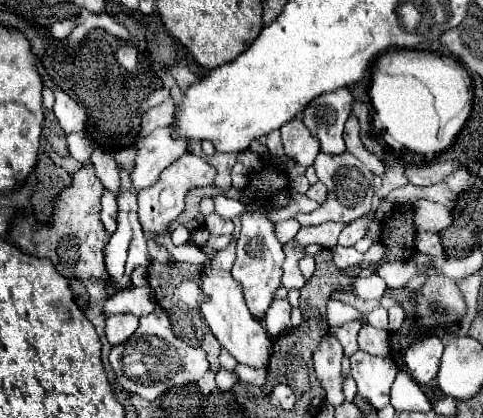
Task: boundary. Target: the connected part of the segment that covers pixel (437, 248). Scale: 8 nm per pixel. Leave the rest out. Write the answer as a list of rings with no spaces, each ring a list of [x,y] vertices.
[[[417,233],[417,237],[415,237],[415,249],[419,253],[431,255],[431,257],[441,257],[443,255],[441,239],[439,239],[437,233]]]

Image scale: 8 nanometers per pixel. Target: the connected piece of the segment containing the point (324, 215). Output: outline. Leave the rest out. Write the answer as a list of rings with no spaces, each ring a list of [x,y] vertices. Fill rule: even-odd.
[[[319,153],[313,163],[317,177],[327,185],[327,201],[313,213],[297,213],[295,221],[299,221],[301,227],[311,227],[311,225],[321,225],[325,221],[341,221],[341,223],[351,223],[359,217],[363,217],[373,199],[373,173],[351,153],[341,153],[341,155],[327,155]]]

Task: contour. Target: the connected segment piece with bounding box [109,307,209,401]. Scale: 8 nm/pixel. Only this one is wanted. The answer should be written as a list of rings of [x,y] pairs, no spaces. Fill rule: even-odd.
[[[155,307],[149,315],[141,317],[139,329],[131,335],[131,339],[111,349],[109,363],[117,375],[119,385],[125,391],[137,393],[149,401],[157,399],[169,387],[195,383],[209,371],[207,355],[201,349],[189,347],[181,339],[175,337],[175,333],[171,331],[169,317],[161,307]]]

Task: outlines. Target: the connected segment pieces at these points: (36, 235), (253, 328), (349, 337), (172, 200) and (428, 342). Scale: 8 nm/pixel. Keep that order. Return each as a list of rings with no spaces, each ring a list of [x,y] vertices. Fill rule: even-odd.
[[[87,163],[81,171],[77,171],[73,177],[73,185],[63,189],[63,193],[55,199],[55,215],[49,225],[41,225],[33,215],[27,215],[25,219],[17,219],[13,223],[13,229],[9,233],[9,241],[13,245],[19,245],[23,253],[49,259],[59,275],[71,279],[99,279],[107,281],[107,273],[103,273],[103,245],[107,243],[109,233],[105,235],[105,227],[99,219],[99,199],[103,193],[101,181],[95,177],[95,169],[91,163]]]
[[[207,267],[207,269],[203,269],[201,281],[203,281],[205,301],[199,305],[199,309],[201,309],[201,315],[205,317],[205,321],[209,323],[215,339],[221,343],[223,349],[227,349],[237,359],[237,363],[265,369],[269,363],[269,357],[271,357],[273,341],[267,337],[267,331],[263,329],[263,325],[259,321],[255,321],[251,317],[251,313],[247,313],[247,305],[243,301],[243,291],[233,281],[231,273]]]
[[[351,321],[349,325],[341,325],[339,329],[333,331],[337,341],[343,345],[343,355],[345,357],[351,357],[353,353],[359,351],[359,347],[357,347],[357,331],[361,329],[361,325],[363,323],[359,323],[359,321]]]
[[[183,155],[179,157],[179,161],[175,161],[169,169],[165,169],[159,177],[159,181],[147,189],[143,189],[139,193],[139,221],[143,225],[145,233],[165,233],[167,225],[171,221],[177,219],[177,215],[183,211],[185,207],[185,195],[187,191],[195,189],[195,187],[205,187],[205,185],[213,185],[213,177],[215,177],[215,169],[197,155]]]
[[[423,337],[411,343],[411,347],[405,353],[409,375],[419,385],[429,385],[429,381],[437,377],[441,355],[443,355],[443,343],[439,337]]]

